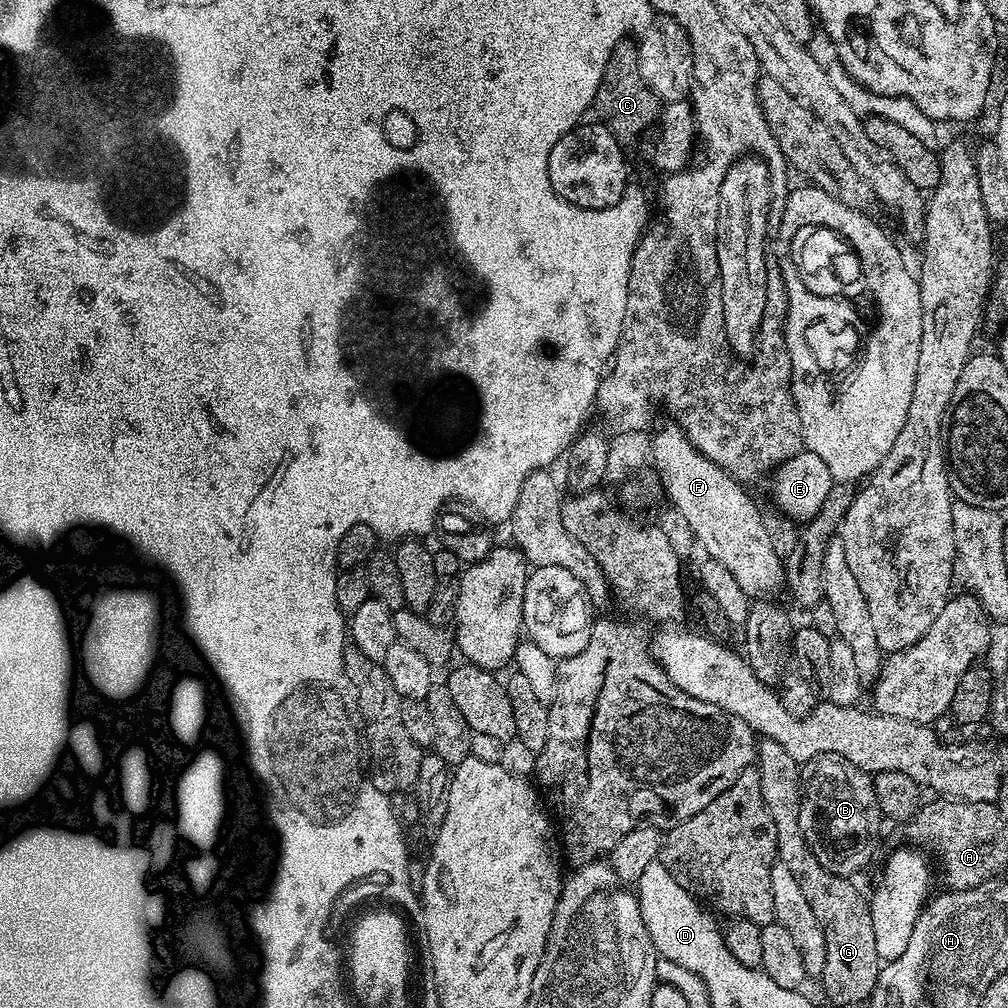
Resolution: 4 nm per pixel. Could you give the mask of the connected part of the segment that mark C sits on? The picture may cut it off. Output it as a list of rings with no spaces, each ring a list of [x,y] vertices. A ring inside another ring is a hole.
[[[631,39],[619,40],[606,62],[606,70],[602,74],[602,82],[596,91],[594,109],[601,121],[608,125],[617,138],[636,136],[643,133],[657,119],[662,104],[657,95],[644,84],[637,74],[605,74],[605,72],[636,72],[638,71],[637,45]]]

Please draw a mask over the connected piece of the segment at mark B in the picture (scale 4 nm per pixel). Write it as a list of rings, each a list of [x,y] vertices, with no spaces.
[[[822,754],[821,756],[815,756],[814,758],[803,761],[800,764],[800,813],[798,814],[798,822],[802,826],[802,834],[814,854],[814,858],[818,858],[818,862],[822,862],[822,866],[826,866],[826,870],[830,870],[830,874],[838,874],[839,876],[852,878],[855,877],[855,872],[862,871],[872,860],[872,851],[876,848],[876,835],[880,832],[880,822],[882,822],[878,798],[875,797],[872,781],[873,777],[869,773],[863,772],[858,766],[846,762],[836,754]]]

